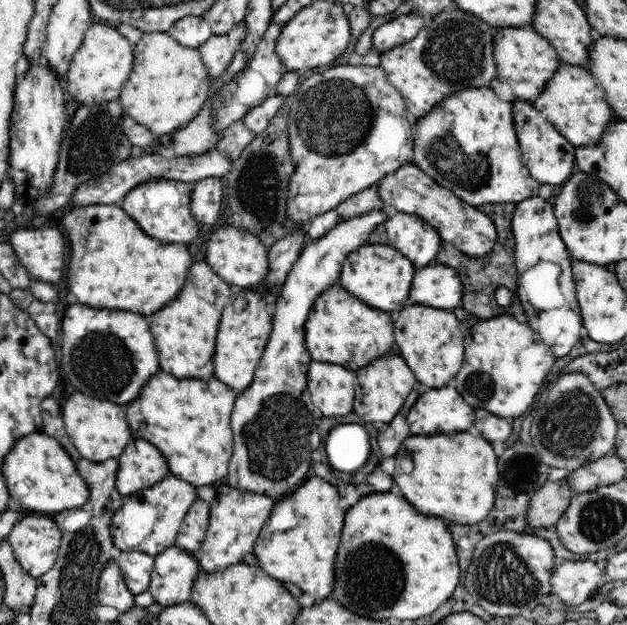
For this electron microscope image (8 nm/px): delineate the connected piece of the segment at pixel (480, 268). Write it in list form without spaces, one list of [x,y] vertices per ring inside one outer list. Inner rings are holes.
[[[492,202],[481,205],[479,207],[481,211],[485,212],[485,215],[489,216],[494,223],[495,229],[495,243],[490,249],[490,252],[481,254],[480,256],[471,256],[465,254],[462,250],[457,249],[452,243],[447,241],[441,241],[441,245],[438,246],[437,257],[439,261],[437,263],[445,263],[445,265],[451,265],[451,268],[457,272],[459,278],[461,278],[463,284],[462,293],[462,305],[471,311],[473,315],[479,315],[479,317],[497,317],[497,315],[515,315],[517,311],[521,313],[521,301],[517,296],[517,268],[514,256],[514,235],[512,232],[512,217],[513,212],[516,211],[515,203],[493,204]],[[498,287],[507,287],[513,293],[513,299],[510,303],[509,309],[507,307],[501,307],[495,301],[495,290]]]

